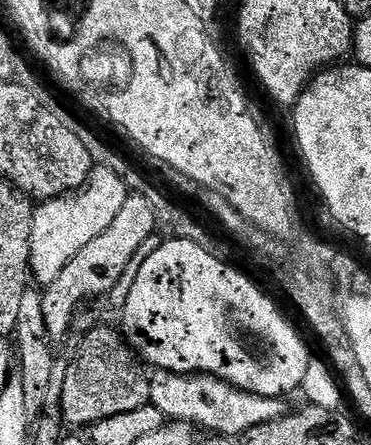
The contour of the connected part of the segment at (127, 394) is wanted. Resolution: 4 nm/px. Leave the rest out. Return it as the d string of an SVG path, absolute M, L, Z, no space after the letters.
M98 325L92 331L87 332L80 340L77 356L71 362L71 367L67 372L67 381L64 382L62 397L64 422L73 429L81 429L77 427L89 429L93 424L103 421L104 418L128 413L148 403L149 375L137 352L129 346L124 334L117 329L112 331L111 328L104 327L104 325Z

